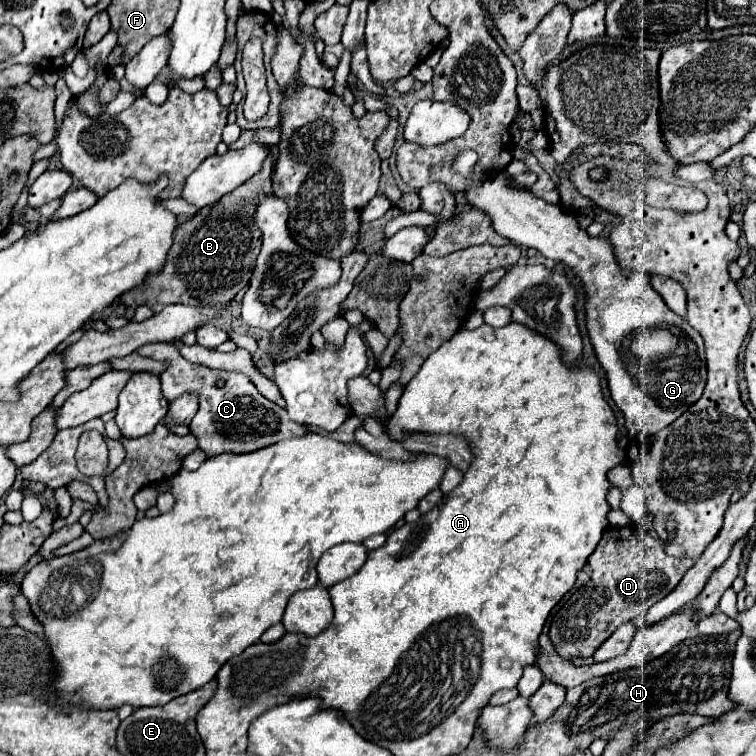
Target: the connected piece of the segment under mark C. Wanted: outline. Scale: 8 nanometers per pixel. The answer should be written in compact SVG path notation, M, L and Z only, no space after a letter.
M166 342L142 346L138 354L168 362L168 368L162 372L162 394L168 402L174 402L178 396L188 392L198 396L200 408L194 420L190 422L190 432L196 436L198 448L204 450L208 456L216 456L224 452L232 452L232 454L254 452L270 444L276 444L280 440L308 432L306 426L292 422L284 408L266 400L256 390L252 380L242 372L226 372L200 364L190 364L186 358L182 358L182 354L174 344L166 344Z

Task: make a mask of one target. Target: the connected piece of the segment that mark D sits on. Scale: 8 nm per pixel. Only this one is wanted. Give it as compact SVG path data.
M642 524L604 532L600 544L588 558L592 576L586 586L578 588L566 604L554 614L550 624L550 640L562 658L592 656L594 650L622 624L644 616L652 604L668 596L682 580L688 568L694 566L690 558L674 558L664 552L660 538L652 536Z

